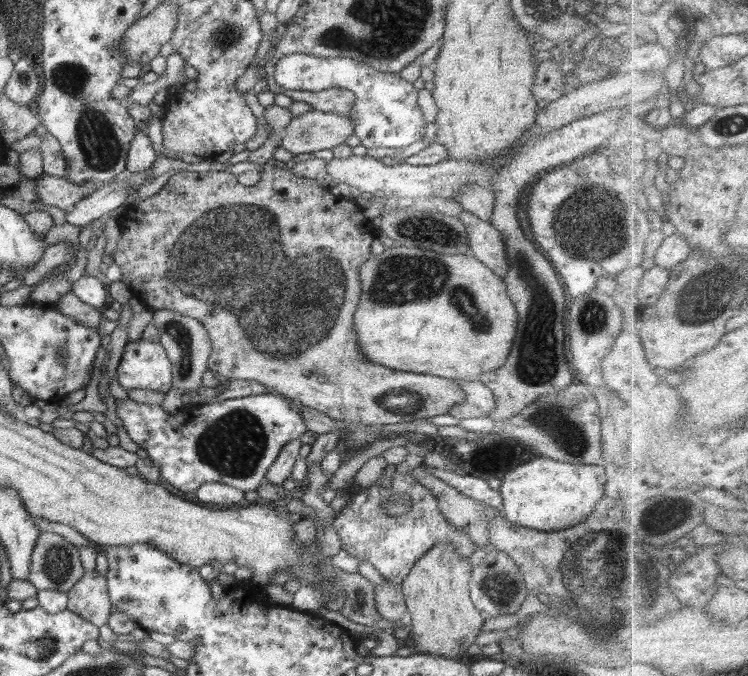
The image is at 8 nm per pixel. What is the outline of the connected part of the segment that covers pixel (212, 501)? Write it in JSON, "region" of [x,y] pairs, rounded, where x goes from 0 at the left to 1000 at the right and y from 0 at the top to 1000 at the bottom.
{"region":[[[286,713],[267,717],[259,726],[259,737],[262,746],[294,754],[322,747],[328,743],[326,729],[310,719]]]}

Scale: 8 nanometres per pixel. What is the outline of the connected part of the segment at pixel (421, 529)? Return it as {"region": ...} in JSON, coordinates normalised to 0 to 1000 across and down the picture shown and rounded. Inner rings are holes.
{"region":[[[531,695],[523,709],[524,720],[508,720],[511,704],[496,719],[480,720],[471,738],[451,757],[444,778],[456,793],[457,809],[468,822],[493,831],[505,846],[521,861],[536,864],[551,843],[553,833],[567,822],[587,802],[606,805],[616,825],[627,825],[636,814],[634,805],[622,787],[604,778],[591,760],[584,737],[575,723],[561,717],[549,701],[533,700]],[[525,731],[549,734],[549,750],[539,759],[520,762],[512,756],[512,746]]]}

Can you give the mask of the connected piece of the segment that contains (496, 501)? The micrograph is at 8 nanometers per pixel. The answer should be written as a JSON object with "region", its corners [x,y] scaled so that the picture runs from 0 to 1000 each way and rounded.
{"region":[[[567,686],[575,703],[596,713],[599,717],[608,722],[612,728],[632,737],[636,743],[650,746],[659,753],[670,754],[672,737],[666,725],[659,725],[651,716],[650,710],[636,707],[615,700],[604,700],[599,695],[587,695],[578,688]]]}

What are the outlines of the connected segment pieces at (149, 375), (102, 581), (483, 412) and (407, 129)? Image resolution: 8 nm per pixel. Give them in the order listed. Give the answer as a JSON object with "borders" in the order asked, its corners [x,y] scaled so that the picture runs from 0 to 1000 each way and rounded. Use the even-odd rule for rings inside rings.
{"borders":[[[[184,503],[172,504],[156,543],[158,568],[166,577],[176,575],[225,581],[230,571],[231,543],[217,509]]],[[[128,843],[115,845],[90,880],[90,901],[130,928],[143,923],[152,905],[143,871],[143,855],[131,851]]],[[[639,561],[624,564],[614,562],[614,572],[620,578],[620,595],[602,604],[600,612],[618,620],[646,620],[652,617],[658,607],[663,607],[663,589],[647,567]]],[[[389,80],[369,89],[365,112],[376,129],[388,133],[469,133],[473,145],[465,173],[472,176],[472,198],[489,219],[543,219],[570,203],[571,180],[556,149],[559,132],[532,108],[505,107],[497,98],[461,83],[428,86],[414,80]]]]}

